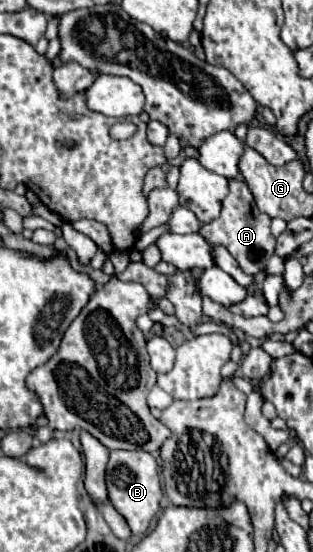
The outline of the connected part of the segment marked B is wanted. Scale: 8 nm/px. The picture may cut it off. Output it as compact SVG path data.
M111 451L105 481L113 507L127 519L131 531L145 533L151 519L159 511L159 501L163 497L155 457L145 451Z

